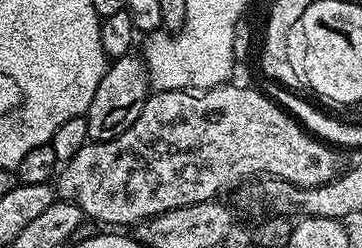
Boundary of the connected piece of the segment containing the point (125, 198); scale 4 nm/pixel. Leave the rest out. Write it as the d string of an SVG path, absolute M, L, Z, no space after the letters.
M235 84L202 91L164 89L152 92L129 131L112 141L91 141L65 162L57 173L58 196L79 206L84 218L100 221L103 224L100 226L134 227L140 221L177 207L214 201L223 195L219 193L234 190L248 179L278 179L300 189L311 189L314 185L327 185L340 176L344 165L338 148L312 136L286 109L258 88L242 89Z

